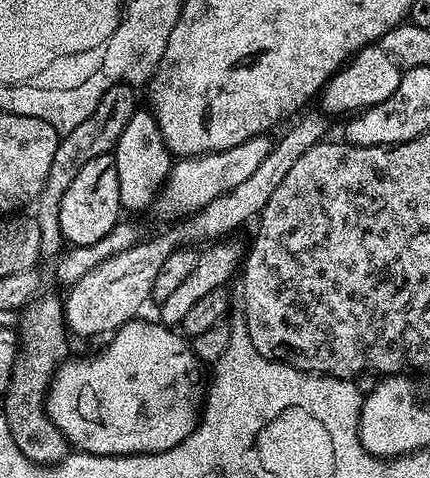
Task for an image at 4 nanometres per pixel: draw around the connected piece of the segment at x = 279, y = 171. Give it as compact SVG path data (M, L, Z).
M315 112L304 113L295 122L298 123L282 136L281 141L279 139L276 141L263 166L259 166L259 170L255 170L255 174L251 174L251 178L247 178L240 186L235 186L235 190L215 198L215 202L211 202L203 210L194 212L181 223L170 227L173 228L170 232L165 232L154 240L146 239L131 249L107 258L89 273L84 274L83 278L75 281L68 289L69 297L66 295L63 300L68 331L74 337L101 335L104 337L106 334L116 332L140 313L137 311L144 306L145 299L147 301L150 299L155 274L159 274L167 254L171 254L175 248L196 245L198 243L196 240L220 241L228 237L225 236L228 232L243 227L252 216L253 219L260 217L271 194L275 194L279 182L287 178L287 170L291 170L291 166L295 166L295 162L299 162L299 158L307 154L311 146L315 146L326 137L324 135L327 132L328 119L322 113Z

